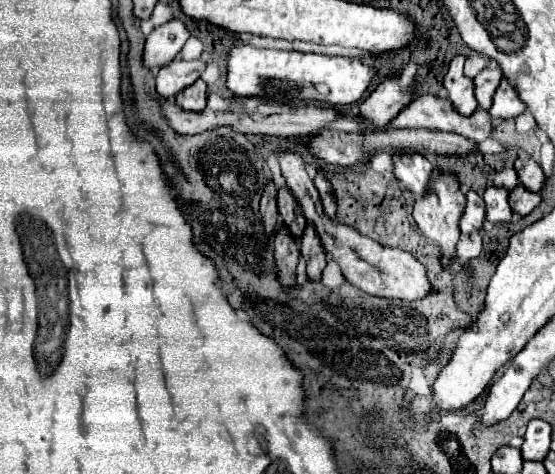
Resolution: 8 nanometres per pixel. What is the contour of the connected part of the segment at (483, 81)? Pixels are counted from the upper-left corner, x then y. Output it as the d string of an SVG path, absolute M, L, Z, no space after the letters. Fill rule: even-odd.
M490 65L490 67L486 67L484 71L480 71L476 75L476 79L474 79L474 85L476 85L474 95L476 95L476 101L478 101L478 105L482 109L486 109L486 111L490 109L492 95L496 91L496 87L500 85L500 81L502 81L502 71L500 71L498 65Z

